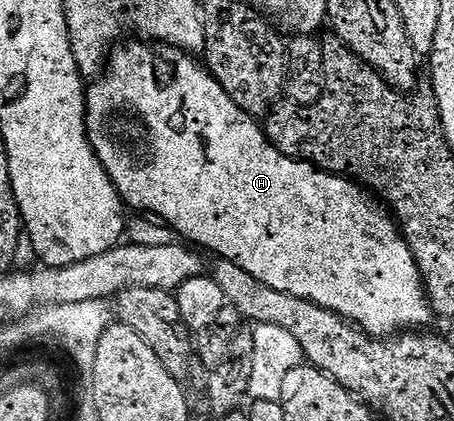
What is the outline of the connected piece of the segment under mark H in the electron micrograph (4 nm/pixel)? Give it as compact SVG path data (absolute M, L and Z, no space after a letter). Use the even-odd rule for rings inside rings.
M162 42L120 43L111 49L101 75L92 83L96 84L86 89L87 141L95 151L95 157L101 162L105 174L109 174L124 205L128 209L136 208L139 211L136 213L158 218L176 237L184 236L179 238L188 245L198 246L200 249L208 248L209 251L216 252L216 257L232 260L234 264L241 266L241 270L245 270L245 274L253 274L257 282L265 282L265 286L273 286L273 290L281 290L285 294L293 294L297 298L305 298L317 306L333 310L371 336L389 336L426 325L423 323L432 319L433 313L428 305L424 282L419 275L419 263L414 260L410 246L403 239L400 225L393 219L392 213L385 210L384 205L362 184L346 176L333 176L308 161L294 160L292 156L277 151L268 140L260 121L241 110L225 94L225 90L206 67L194 60L194 55L186 56L183 52L186 51L182 47Z

